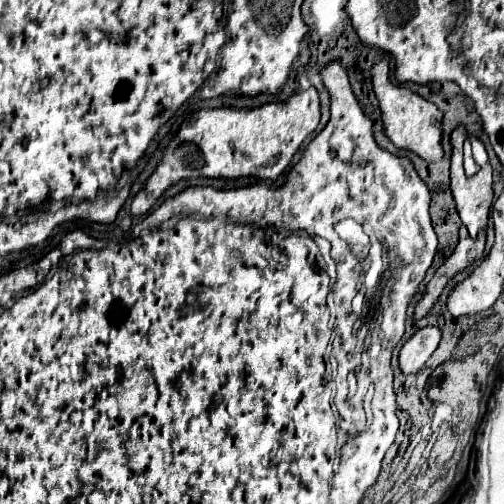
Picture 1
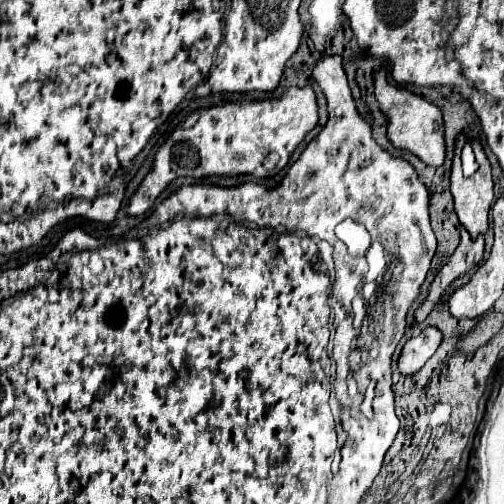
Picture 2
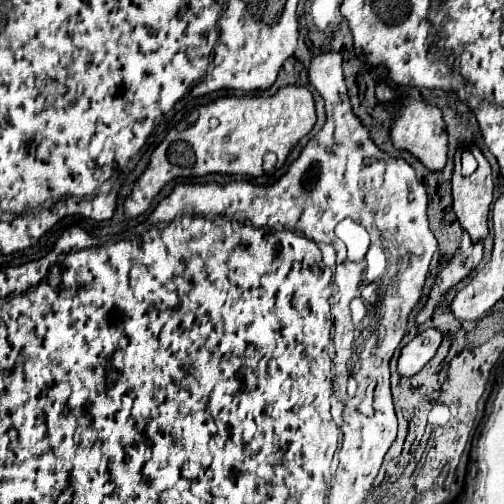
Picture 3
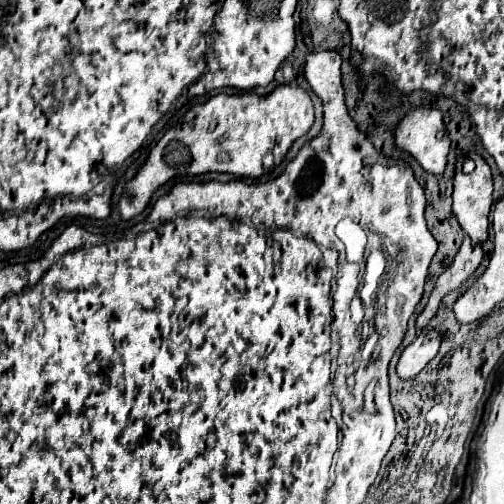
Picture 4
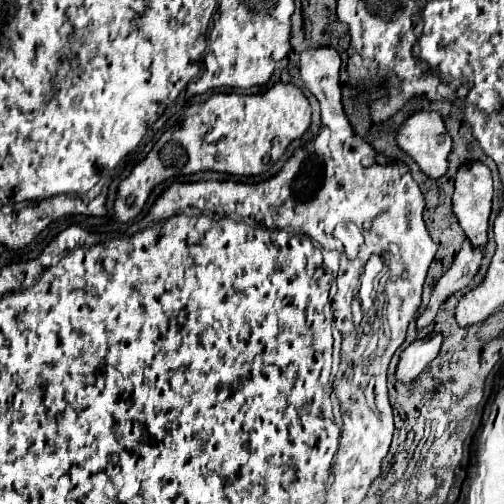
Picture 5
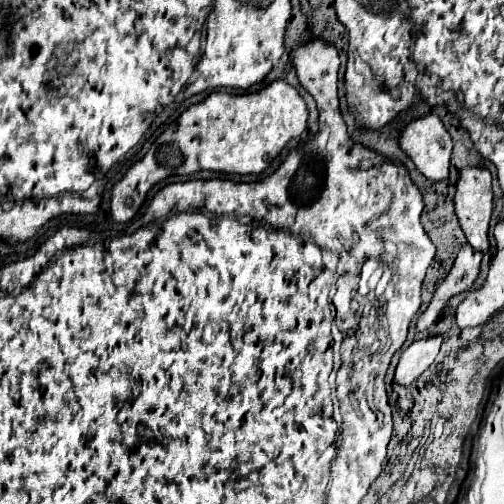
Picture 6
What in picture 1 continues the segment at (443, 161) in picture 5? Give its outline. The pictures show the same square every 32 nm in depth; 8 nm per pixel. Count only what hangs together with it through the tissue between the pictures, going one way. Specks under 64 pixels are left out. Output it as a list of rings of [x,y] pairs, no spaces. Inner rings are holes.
[[[382,60],[372,68],[372,84],[374,84],[374,94],[376,94],[378,102],[380,102],[382,124],[384,124],[386,136],[396,146],[408,148],[408,150],[416,152],[418,156],[422,156],[428,162],[440,160],[442,158],[442,144],[440,144],[442,112],[438,110],[438,106],[424,100],[420,94],[416,94],[410,88],[396,86],[390,80],[390,64],[388,64],[388,60]]]

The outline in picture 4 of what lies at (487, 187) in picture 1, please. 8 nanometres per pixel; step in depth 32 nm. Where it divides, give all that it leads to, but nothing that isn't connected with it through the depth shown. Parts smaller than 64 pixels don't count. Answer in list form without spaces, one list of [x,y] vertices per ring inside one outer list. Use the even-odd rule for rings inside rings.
[[[474,154],[476,170],[472,174],[462,172],[462,164],[456,164],[454,174],[454,214],[462,230],[474,244],[488,238],[488,214],[492,206],[492,174],[490,166],[480,154]]]

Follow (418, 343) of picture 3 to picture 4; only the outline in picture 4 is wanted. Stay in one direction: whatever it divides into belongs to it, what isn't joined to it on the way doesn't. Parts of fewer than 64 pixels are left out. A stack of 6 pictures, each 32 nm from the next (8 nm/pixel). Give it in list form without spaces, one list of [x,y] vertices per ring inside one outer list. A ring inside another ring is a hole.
[[[426,330],[416,336],[416,340],[402,350],[402,356],[398,360],[398,376],[404,380],[414,378],[436,356],[440,342],[442,336],[436,330]]]

